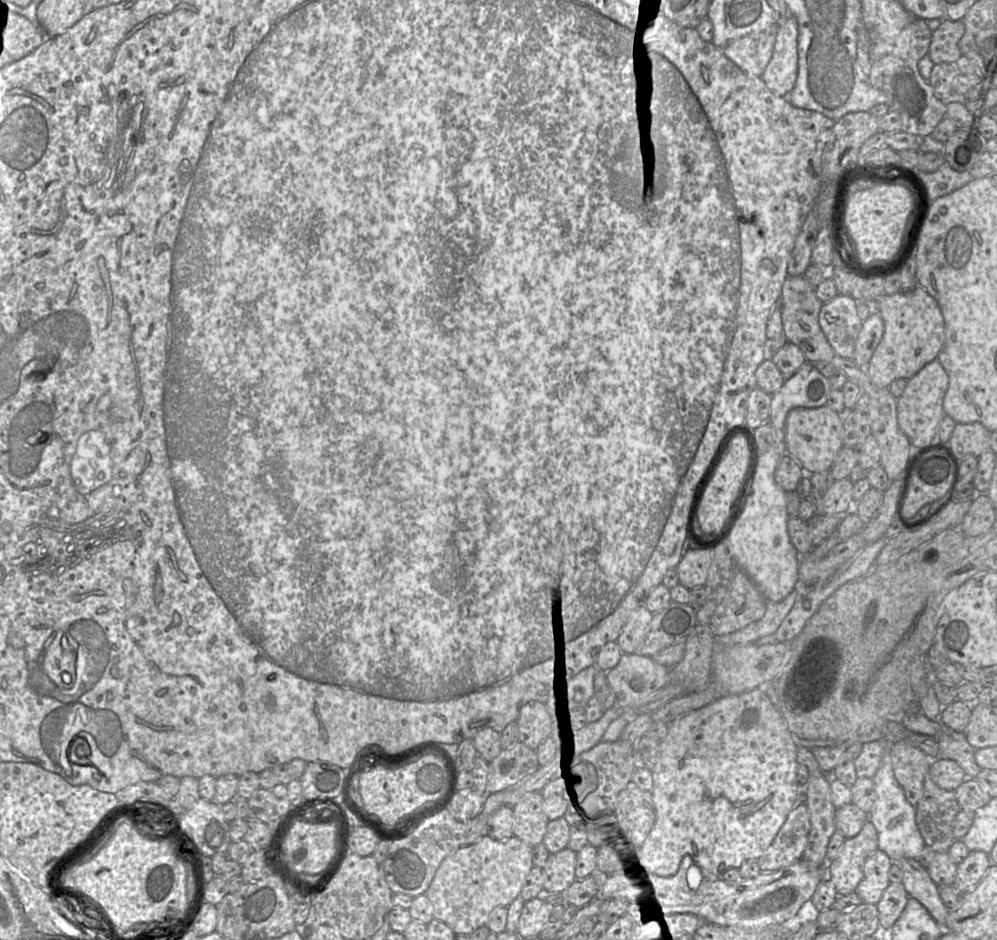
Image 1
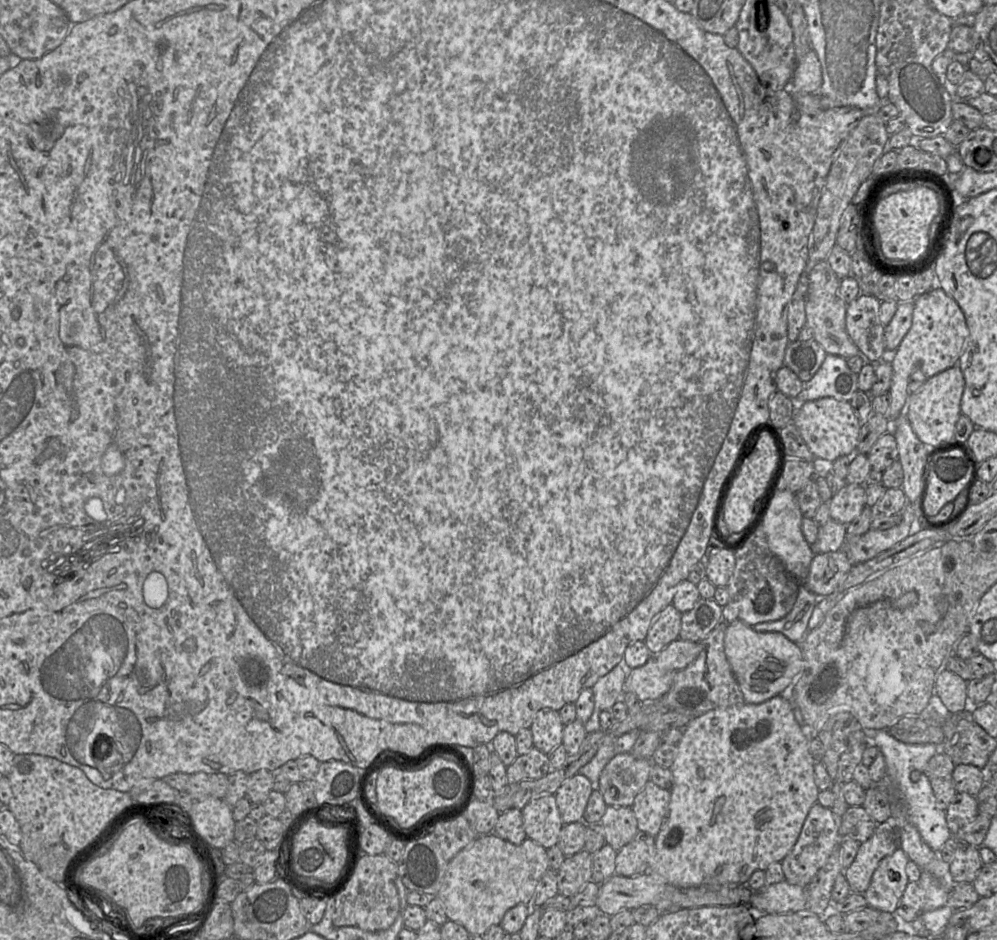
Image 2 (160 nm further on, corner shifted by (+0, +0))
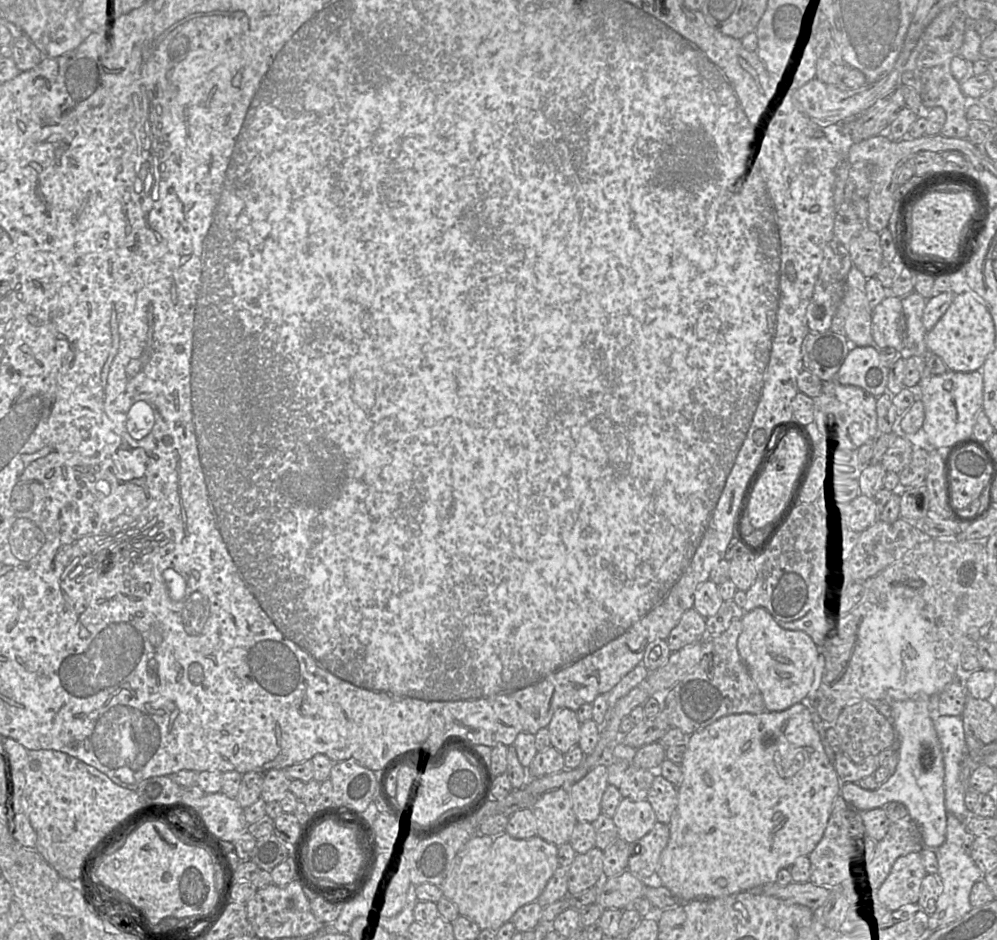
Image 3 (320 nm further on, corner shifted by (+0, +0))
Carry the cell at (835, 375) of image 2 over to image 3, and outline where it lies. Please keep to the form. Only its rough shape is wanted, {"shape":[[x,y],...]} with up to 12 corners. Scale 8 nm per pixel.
{"shape":[[871,346],[854,347],[834,380],[878,397],[890,367]]}

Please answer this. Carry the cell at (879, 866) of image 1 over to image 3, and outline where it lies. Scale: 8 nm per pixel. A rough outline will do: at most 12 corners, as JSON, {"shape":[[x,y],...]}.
{"shape":[[920,852],[899,857],[880,889],[891,910],[917,904]]}

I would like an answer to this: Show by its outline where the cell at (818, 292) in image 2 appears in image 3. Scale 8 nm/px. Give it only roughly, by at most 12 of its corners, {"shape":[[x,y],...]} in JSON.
{"shape":[[852,266],[830,330],[877,348],[867,278]]}

